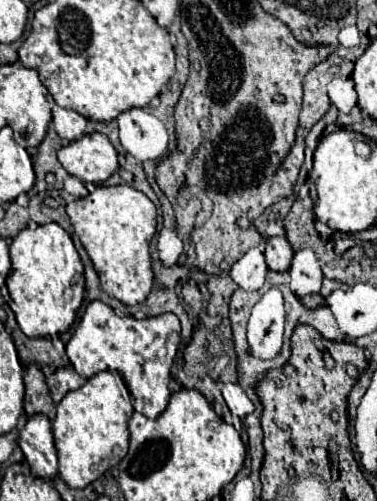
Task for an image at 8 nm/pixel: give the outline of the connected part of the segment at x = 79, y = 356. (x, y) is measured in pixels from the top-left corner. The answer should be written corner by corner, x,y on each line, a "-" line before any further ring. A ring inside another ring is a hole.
93,300
65,350
77,374
91,378
99,370
117,370
125,380
134,410
155,420
169,404
171,364
181,344
181,324
175,314
161,314
145,320
119,316
111,306

